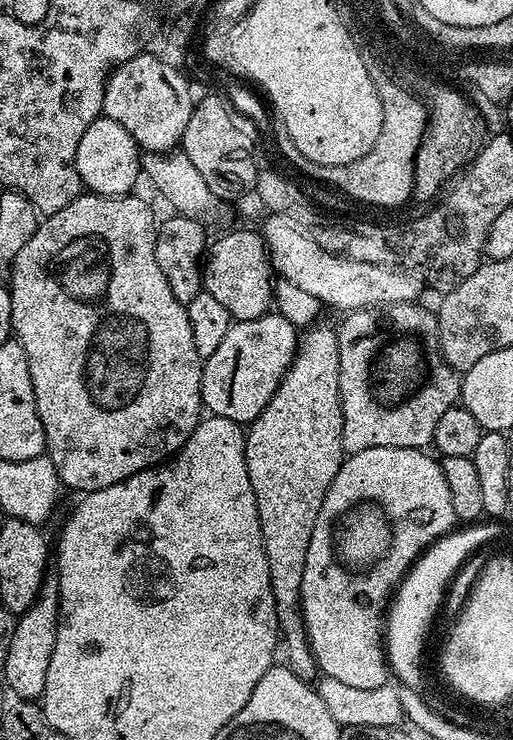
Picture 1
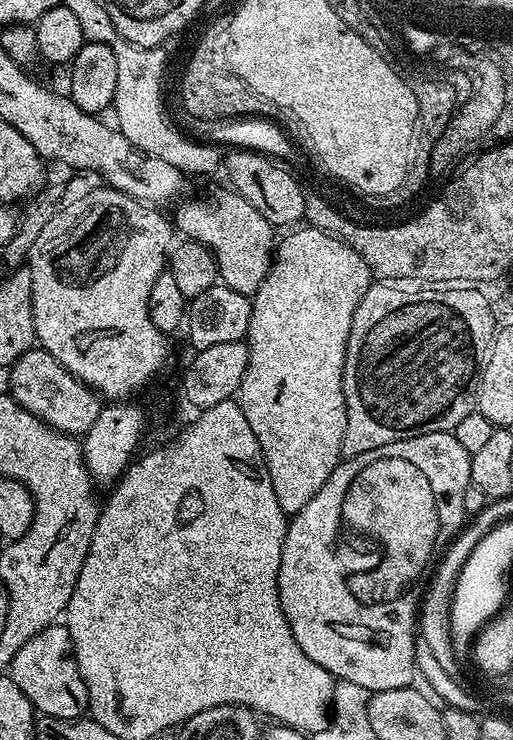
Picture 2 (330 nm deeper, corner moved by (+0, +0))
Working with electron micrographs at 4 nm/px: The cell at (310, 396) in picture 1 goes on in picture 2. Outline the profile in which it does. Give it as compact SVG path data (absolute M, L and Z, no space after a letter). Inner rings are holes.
M300 226L292 232L284 241L277 243L274 248L272 265L262 282L258 286L256 295L251 297L252 313L250 314L250 326L246 343L248 346L248 361L246 362L246 374L242 374L242 382L238 393L238 403L242 414L246 414L246 422L250 422L250 430L254 430L254 438L258 438L260 448L264 452L264 464L270 474L270 482L274 486L274 498L278 498L278 506L282 506L285 514L295 514L322 490L326 478L334 474L334 470L340 465L342 459L342 438L346 434L346 402L344 401L344 359L346 358L346 346L350 338L350 326L354 318L354 310L358 310L358 302L366 294L366 290L374 282L372 272L366 266L366 262L344 240L322 230L309 226Z

